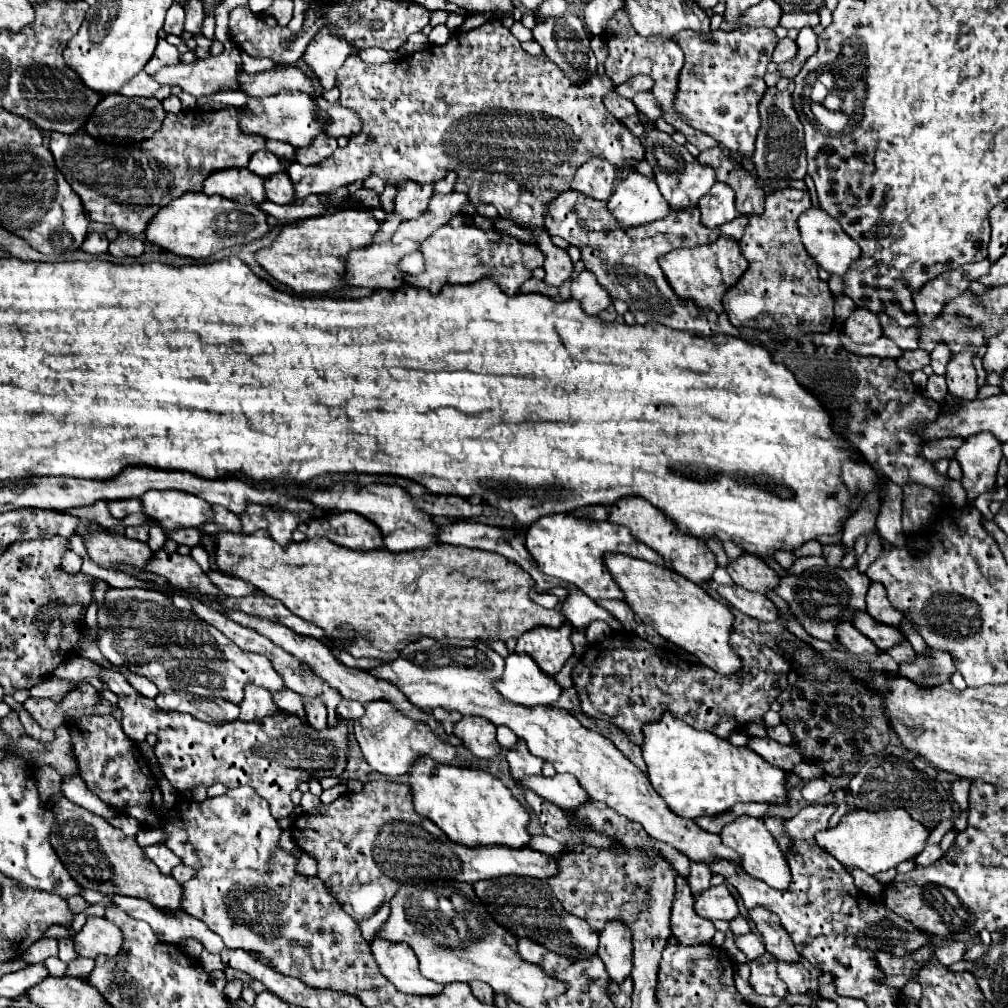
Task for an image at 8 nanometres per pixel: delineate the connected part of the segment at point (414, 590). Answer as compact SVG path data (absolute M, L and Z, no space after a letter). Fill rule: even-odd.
M259 530L255 534L233 534L233 532L217 532L213 536L215 540L215 562L217 562L217 568L223 572L223 574L231 574L235 578L241 578L253 586L257 586L263 594L283 602L295 616L307 620L307 622L313 622L315 626L319 626L327 640L331 642L331 650L333 654L339 654L339 652L349 652L351 656L355 654L389 654L389 656L355 656L355 658L377 658L377 660L385 660L385 662L391 662L399 650L403 646L407 646L407 642L415 642L415 638L423 638L423 636L431 636L431 638L469 638L469 640L475 640L475 638L483 638L483 640L509 640L509 638L519 638L523 636L527 630L535 628L535 626L561 626L565 622L565 616L559 612L559 610L545 610L541 608L539 604L535 604L531 598L529 598L529 590L531 590L531 576L521 570L515 562L507 560L505 556L501 554L495 554L495 552L485 552L485 550L473 550L473 548L465 548L465 546L454 546L451 544L439 544L439 546L431 546L431 548L425 548L425 550L412 550L401 552L389 552L385 548L375 548L375 550L369 550L369 552L361 552L361 550L347 550L343 546L335 546L333 542L327 542L325 538L313 538L313 540L303 540L303 542L289 542L287 548L283 548L281 544L277 544L267 530Z

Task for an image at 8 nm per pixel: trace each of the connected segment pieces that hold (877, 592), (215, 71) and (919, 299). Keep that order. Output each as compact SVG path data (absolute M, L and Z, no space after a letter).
M873 582L869 592L867 592L867 612L877 622L883 622L883 624L895 626L895 628L899 628L901 620L903 620L903 614L897 608L891 606L891 602L887 598L887 592L885 592L881 582Z
M227 40L225 42L225 52L221 56L211 56L206 59L197 58L194 63L181 63L169 66L167 70L161 70L159 74L155 74L153 78L159 84L169 84L169 86L181 86L183 92L189 92L191 96L213 96L217 92L227 92L227 90L239 90L241 82L239 76L243 74L241 70L241 50Z
M985 258L975 264L967 264L955 270L949 270L947 274L939 274L931 282L927 282L923 288L919 288L913 294L915 302L915 314L921 324L931 322L937 314L941 314L943 306L953 300L955 296L969 290L969 284L985 274L989 274L991 260Z

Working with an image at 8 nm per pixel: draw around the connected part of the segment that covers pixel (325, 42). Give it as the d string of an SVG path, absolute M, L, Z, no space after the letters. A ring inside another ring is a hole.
M329 24L323 26L315 38L309 42L303 58L313 68L313 72L321 78L325 88L333 88L337 84L337 70L343 66L349 54L353 54L353 44L343 36L335 34L337 30Z

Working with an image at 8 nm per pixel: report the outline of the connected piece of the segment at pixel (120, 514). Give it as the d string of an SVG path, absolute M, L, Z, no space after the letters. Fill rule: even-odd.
M139 498L111 502L111 504L109 504L109 512L111 512L115 518L125 518L127 514L133 514L133 512L143 512L143 502L141 502Z

